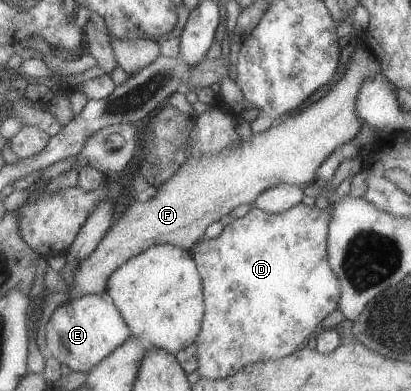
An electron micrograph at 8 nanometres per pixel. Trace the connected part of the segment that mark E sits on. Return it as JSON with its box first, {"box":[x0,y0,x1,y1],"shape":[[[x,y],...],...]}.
{"box":[46,292,133,373],"shape":[[[108,292],[104,295],[88,294],[74,297],[54,310],[46,327],[46,352],[60,364],[87,373],[120,345],[124,345],[131,336],[133,331]]]}

